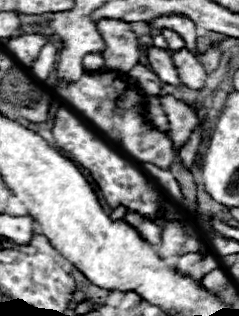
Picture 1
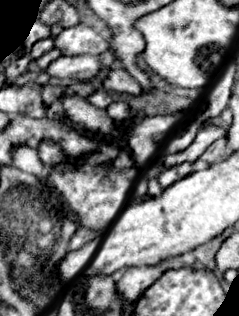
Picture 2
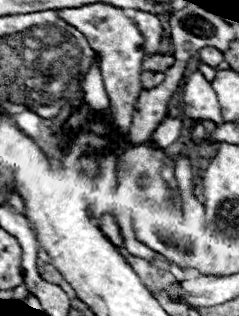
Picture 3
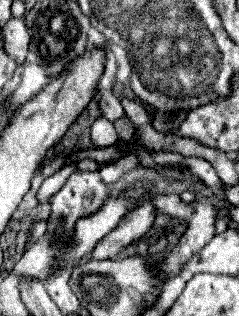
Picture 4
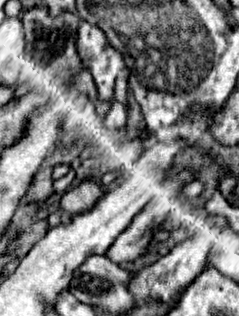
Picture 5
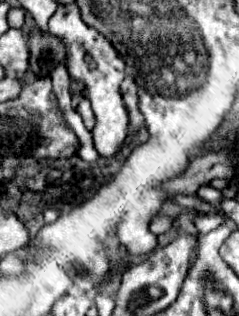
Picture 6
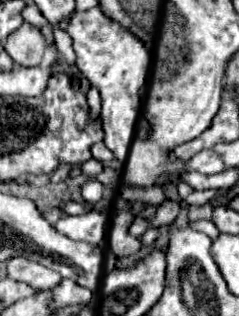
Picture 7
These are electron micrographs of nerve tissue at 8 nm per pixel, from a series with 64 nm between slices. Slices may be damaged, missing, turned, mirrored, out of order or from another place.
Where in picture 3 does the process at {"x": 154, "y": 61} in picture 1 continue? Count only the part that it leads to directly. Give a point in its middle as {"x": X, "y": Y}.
{"x": 200, "y": 101}

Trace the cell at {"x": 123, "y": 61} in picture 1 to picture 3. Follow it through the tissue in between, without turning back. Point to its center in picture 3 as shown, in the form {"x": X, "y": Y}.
{"x": 151, "y": 26}

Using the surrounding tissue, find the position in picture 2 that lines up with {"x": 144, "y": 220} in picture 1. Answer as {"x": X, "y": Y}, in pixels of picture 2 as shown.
{"x": 175, "y": 168}

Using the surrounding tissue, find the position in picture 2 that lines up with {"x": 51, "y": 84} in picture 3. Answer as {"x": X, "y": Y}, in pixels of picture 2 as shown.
{"x": 51, "y": 215}

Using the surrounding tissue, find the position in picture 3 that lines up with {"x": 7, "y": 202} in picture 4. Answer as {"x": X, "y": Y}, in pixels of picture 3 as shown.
{"x": 129, "y": 282}

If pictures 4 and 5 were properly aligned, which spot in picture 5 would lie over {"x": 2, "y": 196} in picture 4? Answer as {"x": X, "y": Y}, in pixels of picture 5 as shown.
{"x": 7, "y": 200}

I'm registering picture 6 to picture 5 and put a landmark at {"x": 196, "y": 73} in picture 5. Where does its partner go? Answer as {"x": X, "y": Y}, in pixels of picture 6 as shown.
{"x": 198, "y": 84}

